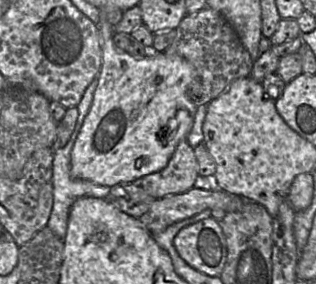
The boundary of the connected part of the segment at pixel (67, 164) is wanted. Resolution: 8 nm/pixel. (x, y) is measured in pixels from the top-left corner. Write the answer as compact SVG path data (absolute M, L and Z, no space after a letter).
M97 75L89 86L86 88L83 97L78 104L78 118L76 121L76 125L74 131L68 141L68 143L63 147L53 152L53 207L50 215L50 219L48 222L48 227L52 230L54 234L56 234L59 238L65 239L68 228L69 214L70 209L73 203L80 197L96 197L96 198L106 198L110 192L111 187L106 185L99 185L93 183L89 180L76 179L71 177L71 152L76 141L76 138L82 128L84 120L91 108L94 98L94 92L98 85L99 75Z

